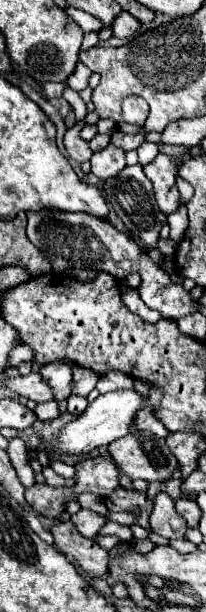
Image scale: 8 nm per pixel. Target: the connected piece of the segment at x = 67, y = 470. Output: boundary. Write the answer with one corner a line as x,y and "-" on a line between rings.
50,453
51,457
50,459
50,467
57,472
60,476
63,476
64,478
71,478
75,476
76,470
75,467
72,465
68,465
62,461
59,461
53,457
53,454

